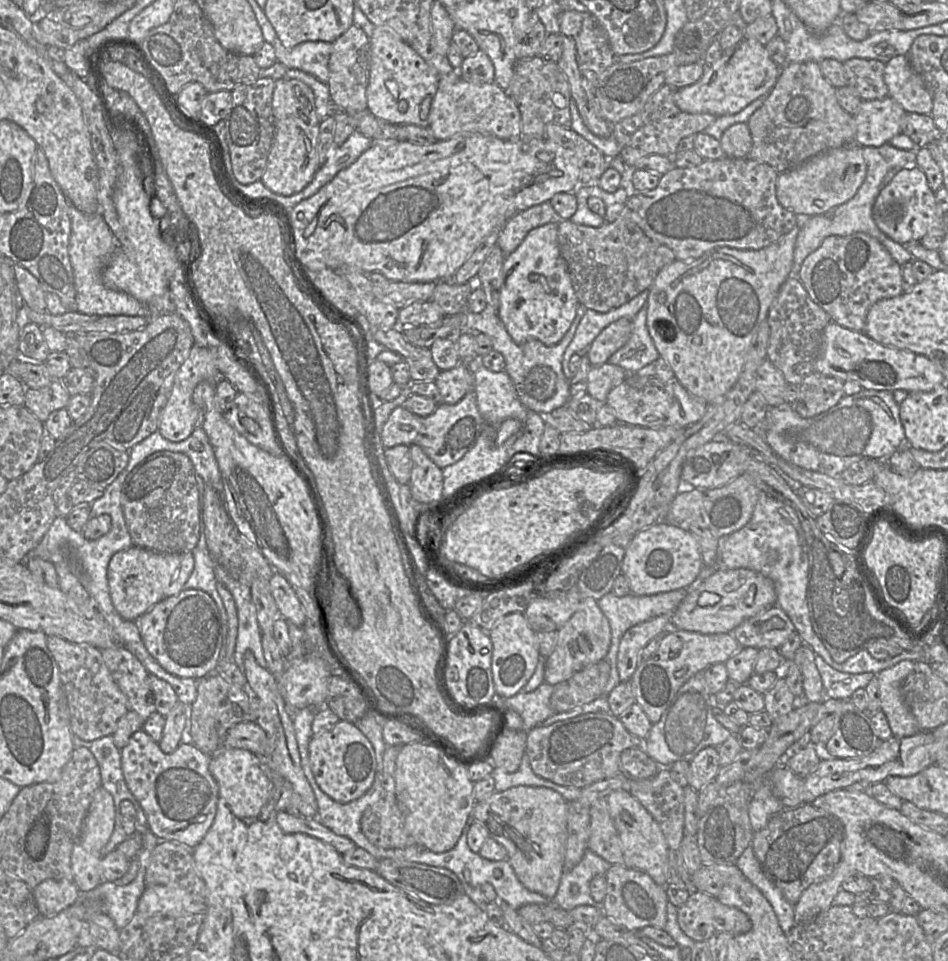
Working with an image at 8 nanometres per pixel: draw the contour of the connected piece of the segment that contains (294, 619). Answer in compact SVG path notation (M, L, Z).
M275 573L268 585L283 618L288 623L303 627L306 621L305 611L289 581Z

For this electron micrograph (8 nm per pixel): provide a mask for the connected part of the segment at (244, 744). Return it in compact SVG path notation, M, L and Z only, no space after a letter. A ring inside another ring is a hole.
M243 722L232 726L226 732L222 746L245 749L263 756L266 753L266 743L266 733L257 723Z

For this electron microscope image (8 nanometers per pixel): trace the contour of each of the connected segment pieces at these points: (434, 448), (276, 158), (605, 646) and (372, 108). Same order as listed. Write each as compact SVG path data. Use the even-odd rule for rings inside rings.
M471 391L456 404L438 404L435 411L426 417L412 413L403 405L398 406L391 412L388 420L380 430L378 437L384 448L390 448L397 445L418 445L438 467L443 469L458 462L469 450L471 450L482 431L483 417L477 407L475 392Z
M297 79L276 80L272 96L275 132L268 155L263 184L272 192L291 196L303 190L319 168L318 138L320 118L313 91Z
M586 598L577 611L558 631L557 644L545 662L544 680L552 686L571 678L575 673L603 660L610 648L611 630L597 600Z
M375 26L370 36L370 72L366 90L367 109L375 117L391 124L427 127L427 118L439 79L436 71L392 28ZM387 81L396 83L396 94L389 92Z

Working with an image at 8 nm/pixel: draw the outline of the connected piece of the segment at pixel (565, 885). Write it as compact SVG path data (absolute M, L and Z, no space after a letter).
M587 850L576 866L571 870L564 871L557 893L550 901L565 910L571 910L579 905L599 905L600 903L596 903L590 894L590 882L596 875L605 874L610 866L612 865L606 860Z

